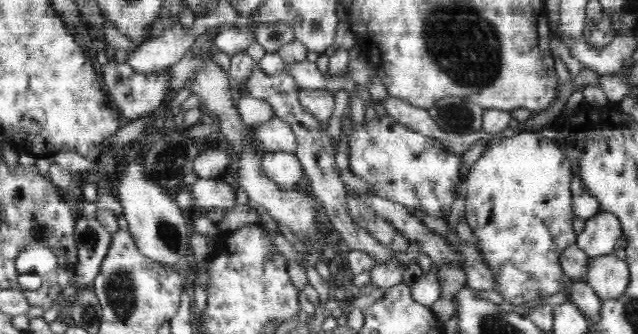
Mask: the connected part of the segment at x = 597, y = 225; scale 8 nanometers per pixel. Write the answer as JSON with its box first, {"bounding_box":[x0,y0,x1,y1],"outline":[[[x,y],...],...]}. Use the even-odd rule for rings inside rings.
{"bounding_box":[577,211,622,258],"outline":[[[608,211],[585,220],[582,232],[577,235],[577,246],[591,258],[616,253],[616,241],[622,236],[620,220]]]}

